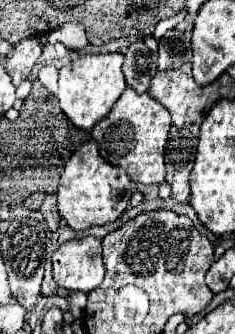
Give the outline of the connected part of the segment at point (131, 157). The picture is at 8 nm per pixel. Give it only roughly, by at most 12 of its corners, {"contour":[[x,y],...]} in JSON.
{"contour":[[125,88],[93,128],[133,182],[165,180],[169,110]]}

